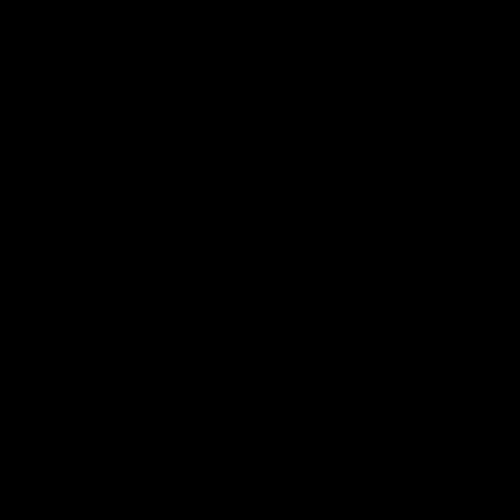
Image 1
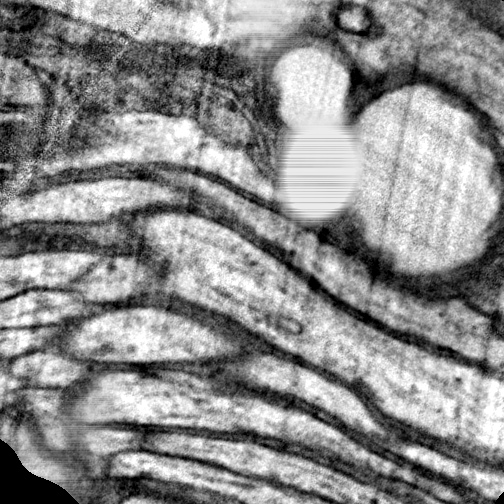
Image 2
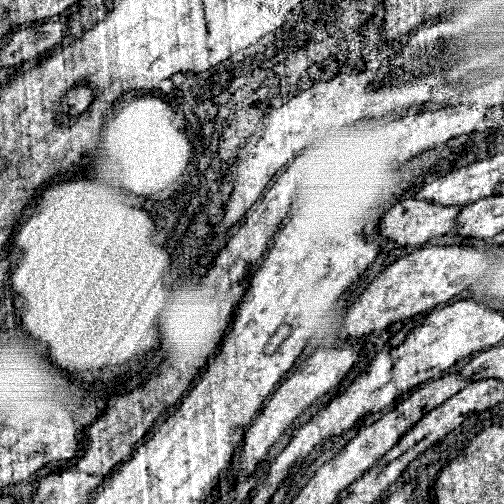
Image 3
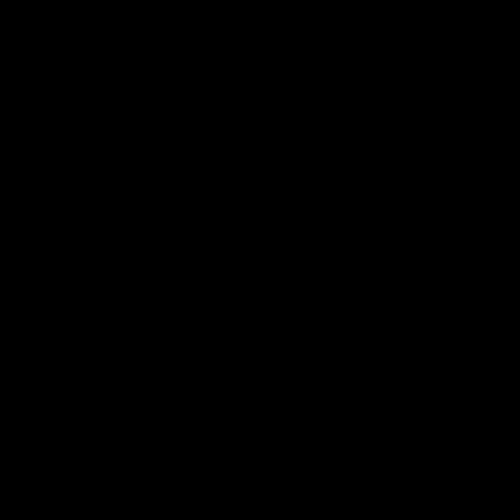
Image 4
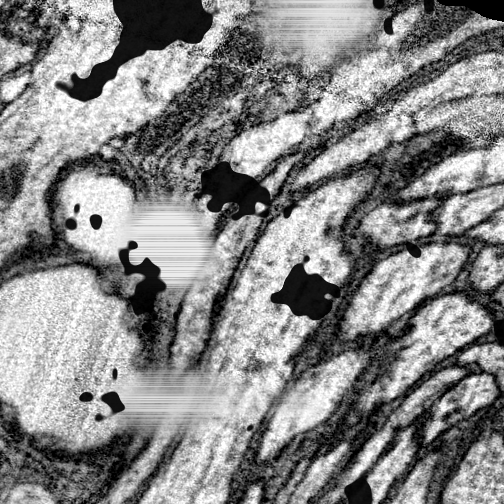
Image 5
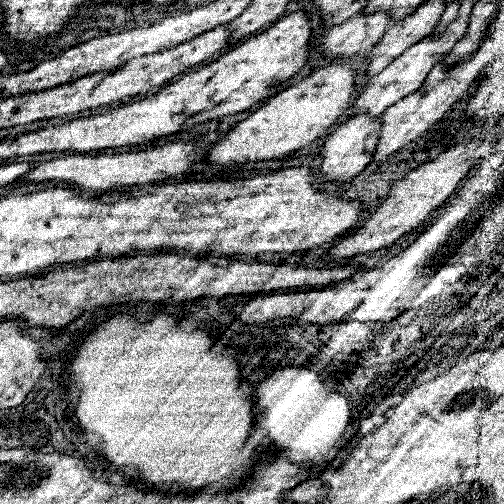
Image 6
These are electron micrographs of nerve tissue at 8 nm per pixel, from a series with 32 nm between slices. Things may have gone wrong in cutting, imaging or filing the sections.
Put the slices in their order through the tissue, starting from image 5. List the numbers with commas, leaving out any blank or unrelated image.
5, 3, 2, 6

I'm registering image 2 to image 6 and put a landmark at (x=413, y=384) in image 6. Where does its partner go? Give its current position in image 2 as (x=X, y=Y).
(x=204, y=49)

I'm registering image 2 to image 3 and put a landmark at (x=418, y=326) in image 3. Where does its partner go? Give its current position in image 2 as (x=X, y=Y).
(x=151, y=374)

